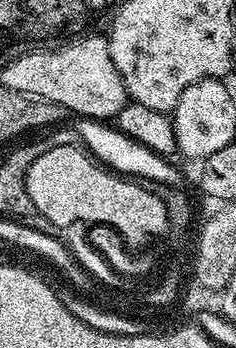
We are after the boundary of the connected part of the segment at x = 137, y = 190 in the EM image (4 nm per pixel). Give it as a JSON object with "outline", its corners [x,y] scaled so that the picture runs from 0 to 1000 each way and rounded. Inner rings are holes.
{"outline":[[[237,420],[220,431],[169,443],[169,454],[153,454],[153,466],[136,466],[136,477],[119,477],[110,532],[119,534],[119,569],[136,569],[161,612],[233,641],[258,661],[331,635],[352,635],[381,649],[453,644],[508,672],[530,672],[547,690],[568,690],[597,687],[606,672],[661,667],[686,635],[678,592],[644,569],[648,549],[597,540],[597,534],[610,537],[597,526],[572,523],[530,503],[487,500],[462,480],[419,468],[381,437],[331,420]]]}

